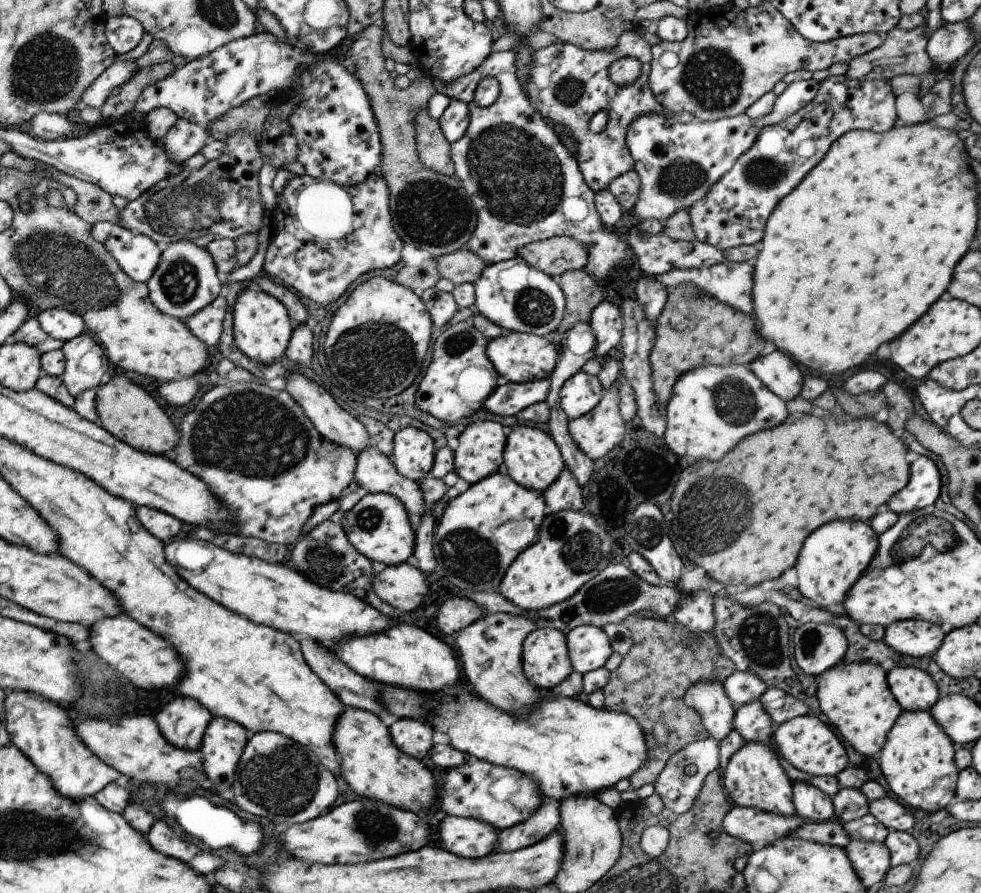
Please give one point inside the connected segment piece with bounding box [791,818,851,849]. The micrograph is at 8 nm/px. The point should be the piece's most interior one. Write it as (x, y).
(832, 832)

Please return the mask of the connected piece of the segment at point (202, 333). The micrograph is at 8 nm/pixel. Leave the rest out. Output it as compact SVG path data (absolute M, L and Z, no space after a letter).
M218 296L208 306L183 320L186 321L186 326L189 326L199 339L202 339L202 342L208 346L216 346L223 329L225 316L228 313L230 310L227 308L226 299Z

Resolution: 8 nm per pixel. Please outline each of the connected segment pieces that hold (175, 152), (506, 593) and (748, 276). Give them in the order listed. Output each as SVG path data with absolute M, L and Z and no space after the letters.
M179 118L177 124L162 138L174 167L178 169L185 160L200 152L212 140L211 134L205 128L184 118Z
M575 510L548 512L540 525L538 542L514 559L497 592L522 610L539 611L576 594L614 559L612 537L591 514Z
M724 261L717 265L702 267L701 269L674 269L670 272L657 275L654 277L660 281L667 292L672 291L682 284L682 282L691 282L699 289L706 291L710 296L716 297L720 302L731 306L734 310L743 312L744 314L752 314L753 307L753 274L754 266L752 262L748 263L735 263L732 261Z

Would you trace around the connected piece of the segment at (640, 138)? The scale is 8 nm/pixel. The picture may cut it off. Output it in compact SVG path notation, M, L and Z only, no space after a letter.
M802 79L794 81L787 86L787 89L775 100L773 109L762 118L751 119L748 115L738 115L737 117L726 117L717 121L701 121L694 119L690 123L681 124L677 121L677 116L647 114L639 116L627 132L627 145L630 154L634 157L634 170L639 174L641 180L641 191L635 202L634 210L640 221L650 219L659 220L662 224L666 222L677 210L686 209L689 206L701 201L706 193L713 187L713 184L732 168L737 158L745 153L756 140L758 133L766 125L773 125L782 122L791 114L798 112L806 106L816 96L820 83L817 80Z

